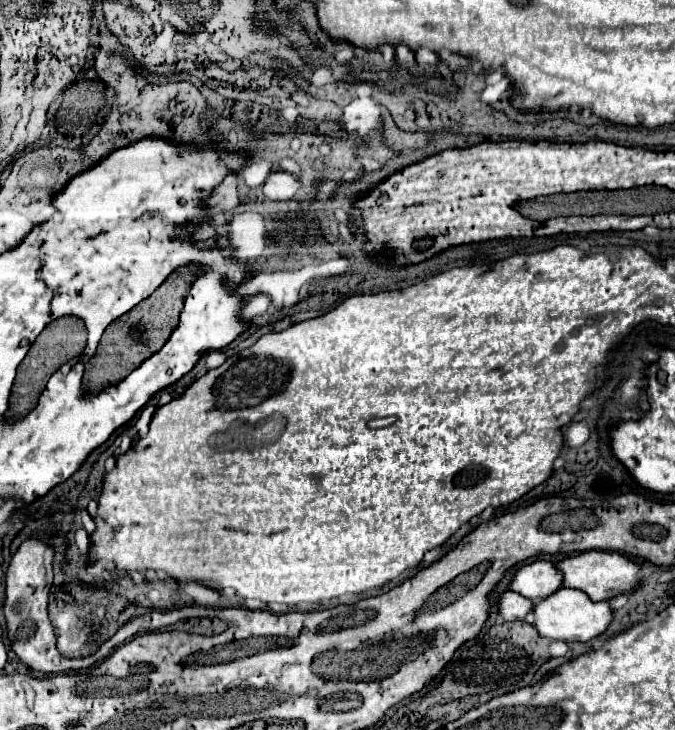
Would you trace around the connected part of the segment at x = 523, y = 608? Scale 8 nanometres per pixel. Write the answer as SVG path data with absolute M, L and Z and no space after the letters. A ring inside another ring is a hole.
M514 591L500 593L496 605L498 605L498 613L502 615L504 621L524 619L524 615L532 609L532 601L522 597L520 593L514 593Z

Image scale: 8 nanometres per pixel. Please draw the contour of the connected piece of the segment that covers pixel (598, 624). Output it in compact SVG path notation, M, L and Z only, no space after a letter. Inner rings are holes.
M562 587L562 589L558 589L558 593L552 593L550 597L544 597L542 601L536 601L534 609L532 609L532 617L534 617L532 625L546 639L590 641L590 639L598 637L608 627L608 623L612 621L612 609L604 601L602 603L590 601L578 589Z

